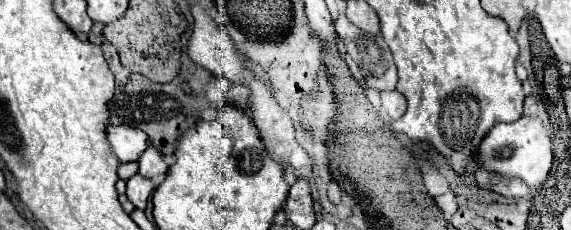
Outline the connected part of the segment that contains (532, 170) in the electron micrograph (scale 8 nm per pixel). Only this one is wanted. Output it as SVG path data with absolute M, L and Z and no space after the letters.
M522 117L516 123L498 123L486 135L476 157L478 165L486 171L496 171L504 177L520 177L528 187L538 187L546 181L552 167L552 137L538 117Z

